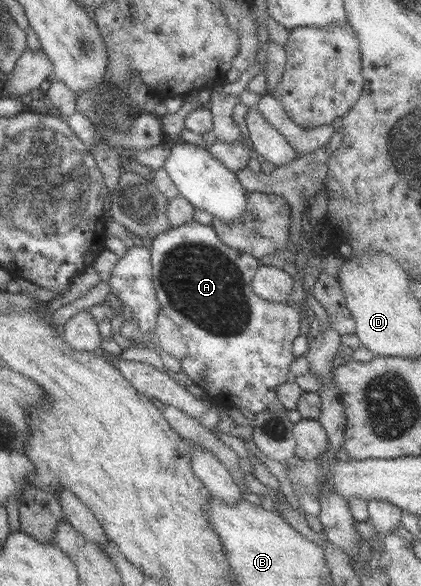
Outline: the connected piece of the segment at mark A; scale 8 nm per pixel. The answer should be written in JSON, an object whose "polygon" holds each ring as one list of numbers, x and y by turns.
{"polygon":[[195,220,186,222,186,224,182,224,182,226,172,227,170,230,162,232,162,234,158,234,151,243,150,259,152,264,153,285,155,286,161,311,180,328,182,337,185,339,188,347,188,359,180,360,181,371,184,372,186,376,192,378,192,380,202,388,205,396,211,399,214,404,227,405,229,408,242,406,242,408,248,408,254,415,262,411,286,411,279,401,276,389,277,386,287,381,286,376,288,376,288,372,290,372,290,364,292,364,292,360,295,358,292,353,292,342,300,335,302,319,300,318,300,311,293,303,272,302,265,298,260,298,260,296,252,290,250,285,251,280,254,278,256,270,262,265,260,260,254,258,252,254,247,254,227,246,224,242,220,241,218,234,214,231,212,226,200,224,200,222,196,222]]}

